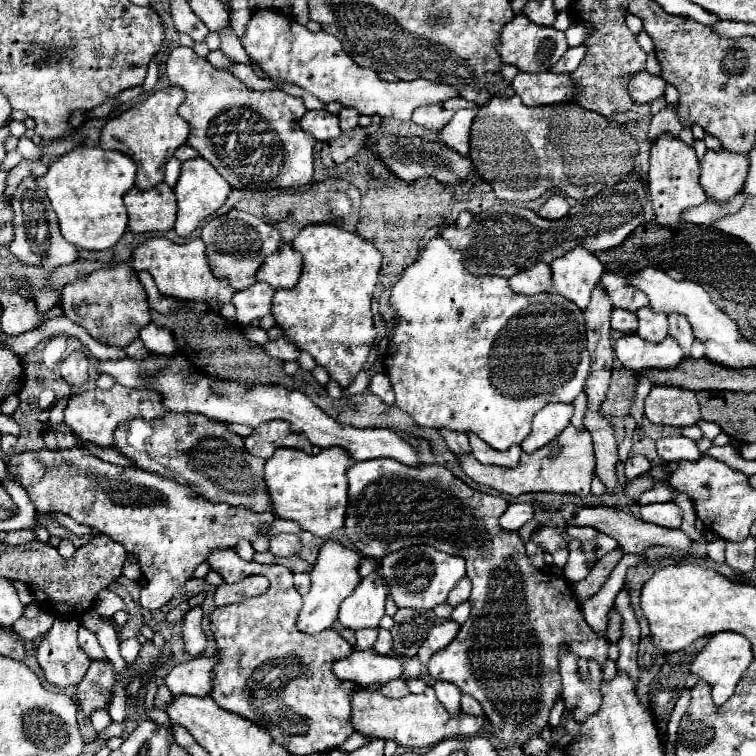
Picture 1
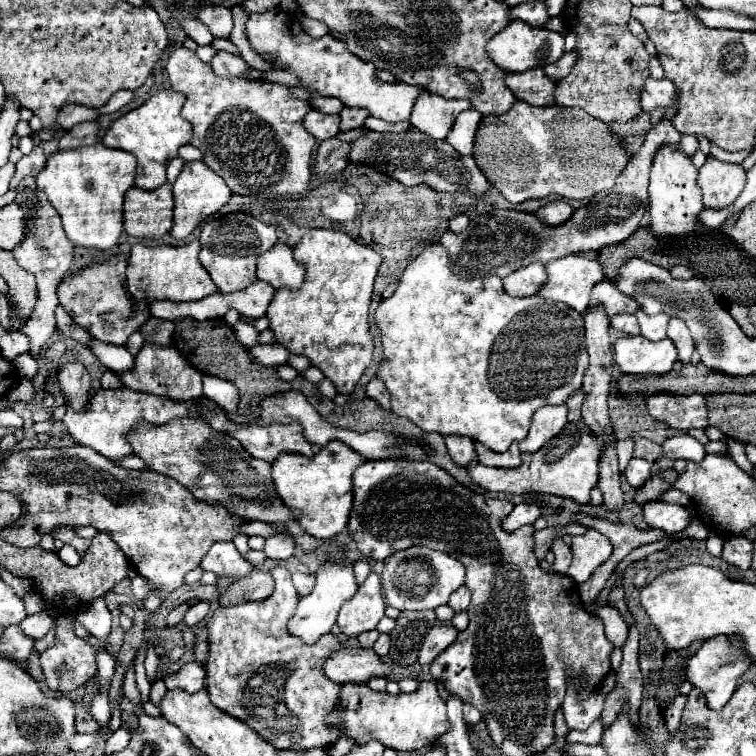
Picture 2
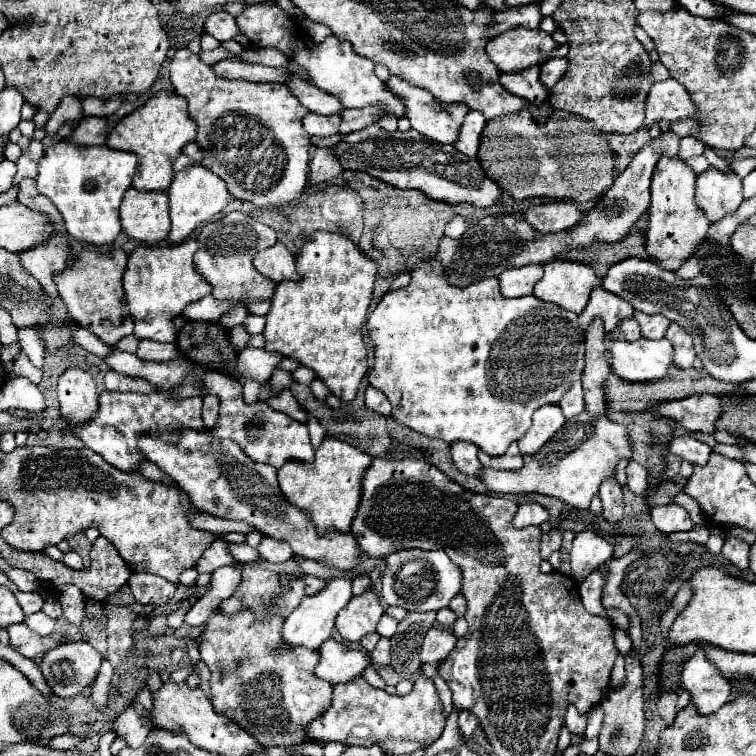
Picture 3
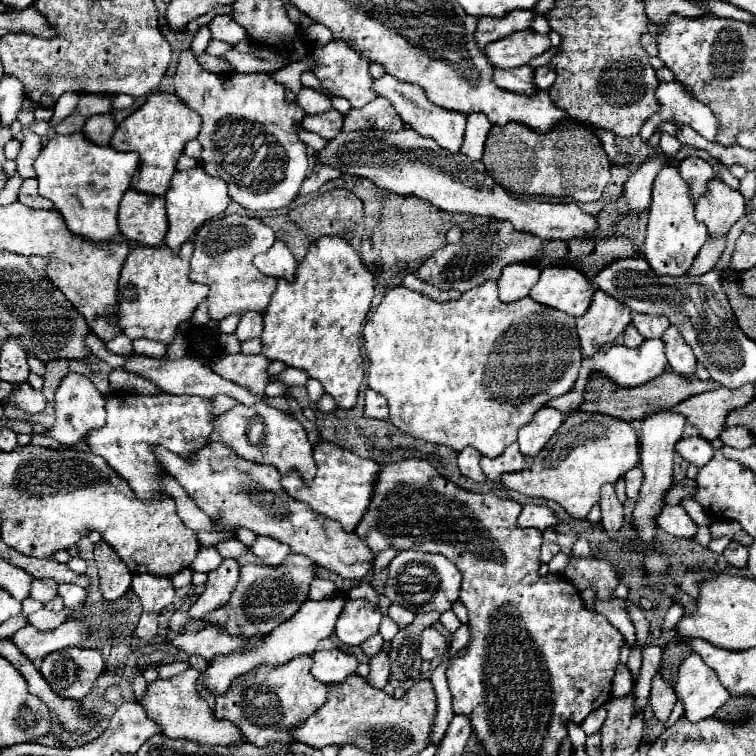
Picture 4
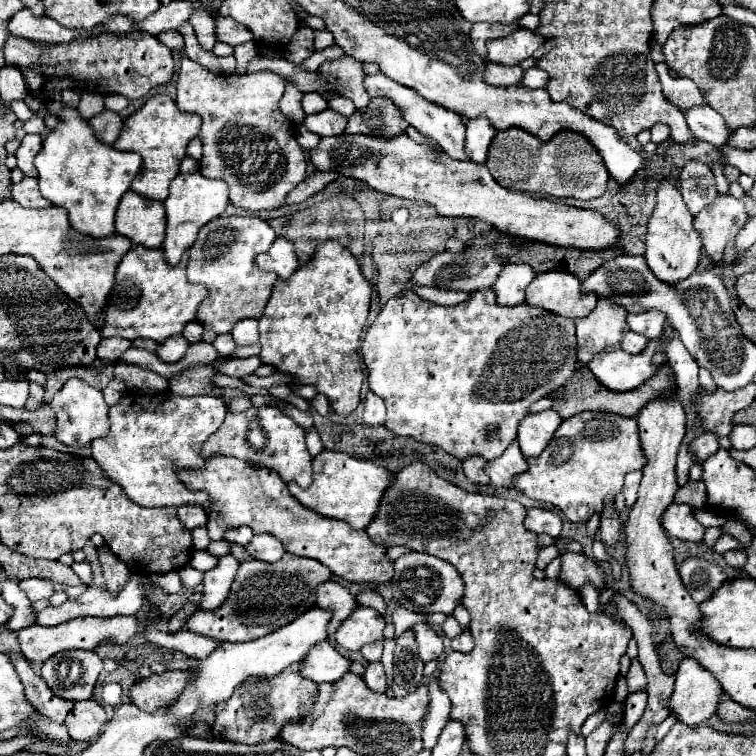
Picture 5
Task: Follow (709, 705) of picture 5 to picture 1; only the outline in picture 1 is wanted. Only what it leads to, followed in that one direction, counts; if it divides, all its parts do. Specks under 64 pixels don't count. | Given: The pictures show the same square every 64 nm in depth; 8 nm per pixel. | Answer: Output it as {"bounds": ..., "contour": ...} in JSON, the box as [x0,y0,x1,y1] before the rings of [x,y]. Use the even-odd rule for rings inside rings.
{"bounds":[690,632,754,706],"contour":[[[718,632],[710,638],[710,642],[704,646],[704,650],[692,660],[690,672],[696,674],[702,682],[706,682],[712,688],[714,704],[722,706],[734,694],[738,680],[742,678],[744,670],[750,666],[752,660],[754,660],[754,656],[752,656],[752,650],[750,650],[750,642],[746,638],[742,638],[742,634]]]}

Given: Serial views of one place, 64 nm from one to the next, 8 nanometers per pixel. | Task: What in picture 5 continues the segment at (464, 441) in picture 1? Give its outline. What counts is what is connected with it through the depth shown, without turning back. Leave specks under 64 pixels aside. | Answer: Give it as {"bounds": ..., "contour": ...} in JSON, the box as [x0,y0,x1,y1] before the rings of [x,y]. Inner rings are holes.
{"bounds":[462,456,490,484],"contour":[[[478,456],[468,458],[468,460],[462,462],[462,468],[464,468],[464,474],[472,482],[476,482],[476,484],[490,484],[490,478],[486,478],[486,472],[484,472],[484,468],[486,468],[486,460],[484,458],[478,458]]]}

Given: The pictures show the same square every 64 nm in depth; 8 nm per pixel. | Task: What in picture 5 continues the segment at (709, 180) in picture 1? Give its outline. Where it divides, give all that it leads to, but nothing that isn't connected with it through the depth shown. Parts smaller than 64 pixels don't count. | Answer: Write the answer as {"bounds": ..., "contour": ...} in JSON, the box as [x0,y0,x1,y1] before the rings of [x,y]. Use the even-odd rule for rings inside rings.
{"bounds":[694,194,748,264],"contour":[[[718,194],[712,206],[706,206],[696,218],[694,228],[702,238],[702,250],[712,258],[714,264],[724,260],[726,248],[736,240],[736,234],[744,228],[748,220],[746,206],[734,196]]]}

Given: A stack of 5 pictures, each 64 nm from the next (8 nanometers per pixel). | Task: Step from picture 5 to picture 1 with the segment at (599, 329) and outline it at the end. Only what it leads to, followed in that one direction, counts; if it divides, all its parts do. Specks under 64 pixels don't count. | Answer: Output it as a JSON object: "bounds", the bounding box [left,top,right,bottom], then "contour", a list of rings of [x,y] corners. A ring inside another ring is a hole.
{"bounds":[600,272,648,312],"contour":[[[604,272],[604,276],[600,278],[600,286],[610,296],[612,306],[630,310],[630,312],[636,312],[638,308],[648,306],[646,294],[628,286],[626,278],[628,278],[628,274],[610,274],[610,272]]]}

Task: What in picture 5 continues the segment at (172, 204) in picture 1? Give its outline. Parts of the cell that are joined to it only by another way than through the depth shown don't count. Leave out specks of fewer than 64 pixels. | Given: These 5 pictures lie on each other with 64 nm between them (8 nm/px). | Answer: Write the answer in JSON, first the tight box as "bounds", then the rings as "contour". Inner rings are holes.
{"bounds":[116,190,166,248],"contour":[[[128,190],[116,212],[116,232],[144,248],[160,248],[166,232],[164,204]]]}

